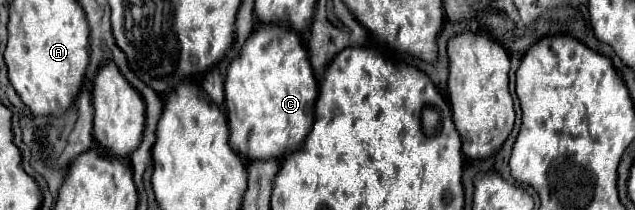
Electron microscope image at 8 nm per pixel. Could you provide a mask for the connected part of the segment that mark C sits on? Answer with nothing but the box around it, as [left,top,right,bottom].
[225,22,317,160]

